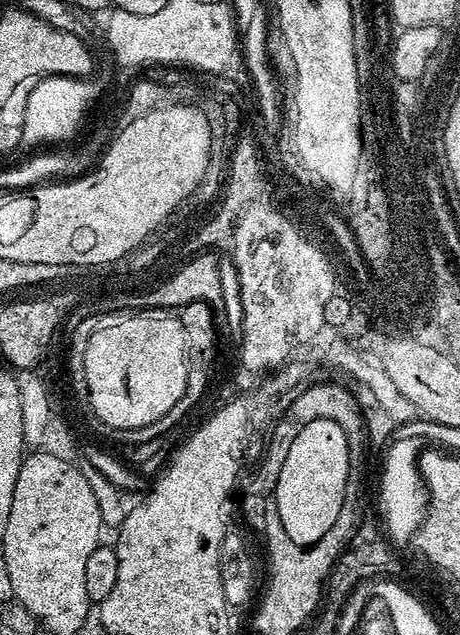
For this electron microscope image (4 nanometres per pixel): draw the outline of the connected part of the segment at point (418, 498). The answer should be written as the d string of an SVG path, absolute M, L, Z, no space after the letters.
M422 436L398 438L393 439L384 452L386 456L380 480L380 502L391 538L398 544L404 544L415 537L428 510L428 487L419 469L419 457L428 443Z

